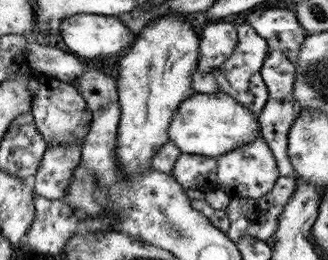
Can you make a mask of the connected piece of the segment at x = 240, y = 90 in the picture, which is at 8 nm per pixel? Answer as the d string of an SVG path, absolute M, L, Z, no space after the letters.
M246 22L240 23L239 26L236 25L235 28L235 48L212 72L215 75L215 82L217 82L217 90L231 96L233 100L237 100L243 108L247 108L251 114L257 117L268 97L267 87L265 87L265 83L263 83L260 75L261 64L263 64L263 58L265 58L265 53L267 52L267 43Z

